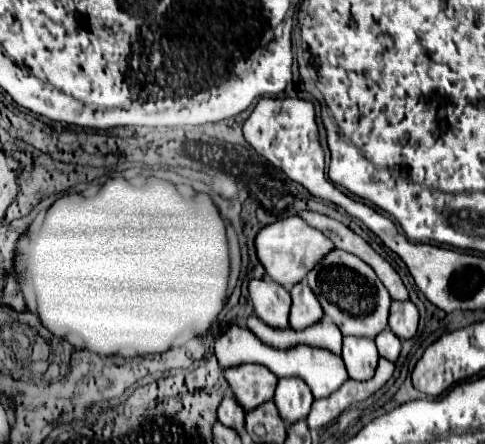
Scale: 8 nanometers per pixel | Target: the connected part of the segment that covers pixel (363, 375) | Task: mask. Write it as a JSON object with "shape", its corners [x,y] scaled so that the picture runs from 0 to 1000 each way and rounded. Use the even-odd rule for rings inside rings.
{"shape":[[[709,759],[705,809],[709,809],[718,845],[726,854],[759,858],[759,854],[767,854],[767,840],[775,836],[775,818],[779,818],[784,800],[779,800],[767,764]]]}

